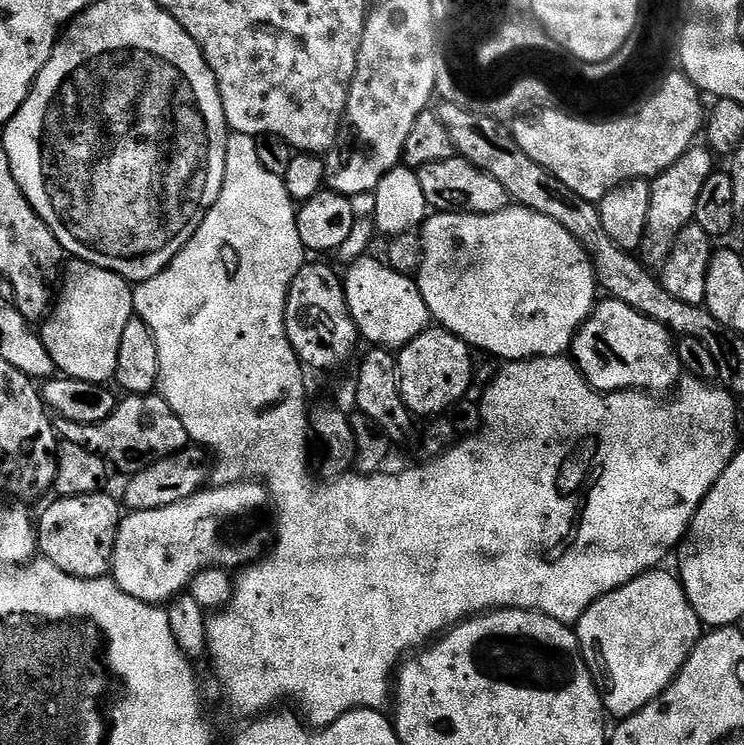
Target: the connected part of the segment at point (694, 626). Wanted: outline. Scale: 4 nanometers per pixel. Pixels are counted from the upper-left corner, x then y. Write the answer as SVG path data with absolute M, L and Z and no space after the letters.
M649 570L644 572L638 578L626 582L626 586L622 586L602 598L598 598L598 602L590 605L582 614L582 618L576 621L574 625L574 631L580 643L580 653L584 656L584 661L590 670L592 680L596 683L596 688L600 692L600 700L604 703L605 713L607 713L609 717L616 716L615 718L623 718L625 716L633 716L635 712L642 710L642 706L654 702L654 698L658 698L672 684L672 679L682 670L686 658L690 658L694 646L701 638L702 625L698 614L694 614L694 606L690 606L690 602L686 598L686 590L683 584L680 583L679 579L677 579L673 573L671 576L668 572L660 571L664 570Z

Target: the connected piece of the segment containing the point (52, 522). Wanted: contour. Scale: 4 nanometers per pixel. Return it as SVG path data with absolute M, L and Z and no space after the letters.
M101 490L85 496L61 496L38 516L38 552L67 576L103 580L112 571L112 555L122 519L119 499Z

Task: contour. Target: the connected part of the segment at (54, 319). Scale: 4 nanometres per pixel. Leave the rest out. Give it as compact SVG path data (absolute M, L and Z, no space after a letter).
M72 258L63 265L58 295L39 329L40 341L63 375L99 384L115 377L118 346L126 322L134 318L132 290L124 277L97 264Z

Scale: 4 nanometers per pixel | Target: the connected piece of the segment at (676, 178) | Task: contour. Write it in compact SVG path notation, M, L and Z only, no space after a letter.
M693 146L686 150L686 154L682 154L682 158L678 158L678 162L674 162L674 166L670 166L661 176L651 181L650 214L646 218L646 234L638 249L639 259L649 269L659 270L664 267L682 230L686 230L686 226L695 221L698 194L706 183L706 178L710 178L714 171L712 160L714 161L713 153L707 147Z

